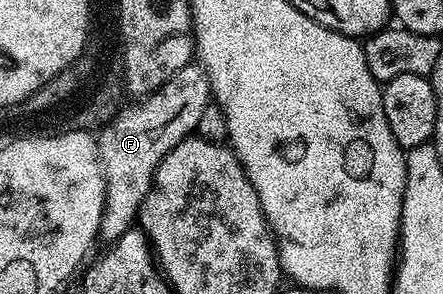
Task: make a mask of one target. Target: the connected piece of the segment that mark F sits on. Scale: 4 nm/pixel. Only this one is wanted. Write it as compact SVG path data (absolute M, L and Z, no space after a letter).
M191 62L185 64L168 82L164 82L164 86L160 86L149 96L141 97L130 109L120 111L106 127L97 133L98 157L102 159L102 173L106 179L106 201L98 231L103 241L118 240L120 234L127 232L135 223L138 210L154 180L154 171L164 158L164 154L168 154L168 150L172 150L197 129L200 114L204 114L204 106L210 103L212 103L210 83L205 71L201 64Z

